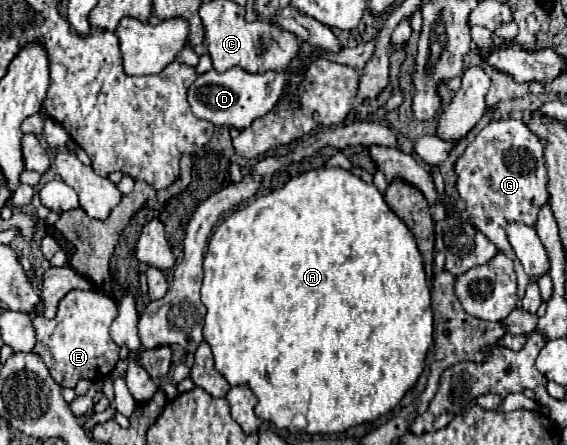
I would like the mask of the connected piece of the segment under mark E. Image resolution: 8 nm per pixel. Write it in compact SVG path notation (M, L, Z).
M70 291L58 307L54 319L46 319L44 315L36 315L32 325L36 329L36 347L34 353L42 357L50 375L60 387L76 387L78 379L100 381L112 373L118 363L118 345L110 339L108 327L118 315L118 307L114 299L100 291Z

